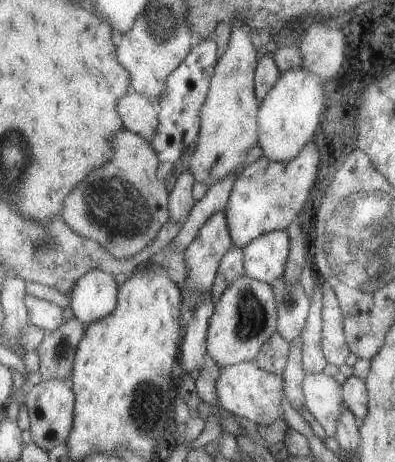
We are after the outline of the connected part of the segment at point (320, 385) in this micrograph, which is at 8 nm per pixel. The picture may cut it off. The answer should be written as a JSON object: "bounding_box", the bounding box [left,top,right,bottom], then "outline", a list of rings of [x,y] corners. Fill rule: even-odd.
{"bounding_box":[304,373,347,436],"outline":[[[325,373],[308,374],[304,380],[306,406],[317,416],[329,436],[337,436],[338,422],[347,404],[342,384]]]}

